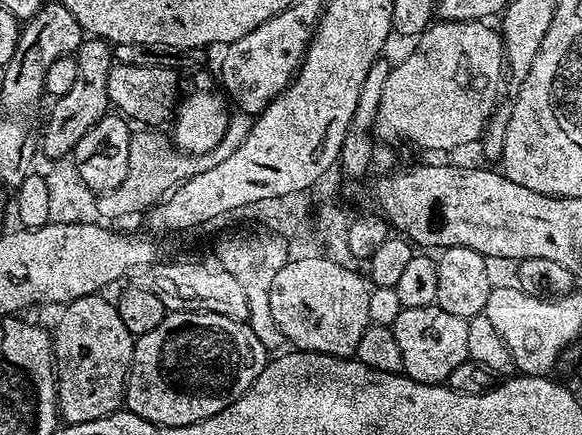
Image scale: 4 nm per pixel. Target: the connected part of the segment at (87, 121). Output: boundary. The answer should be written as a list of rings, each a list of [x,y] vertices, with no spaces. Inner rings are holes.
[[[98,38],[84,39],[78,52],[74,53],[77,62],[77,79],[69,94],[58,97],[51,108],[51,117],[47,125],[41,128],[41,152],[51,160],[59,160],[62,156],[70,157],[75,151],[77,142],[97,126],[103,116],[108,115],[107,82],[109,70],[113,63],[113,48],[106,40]]]

